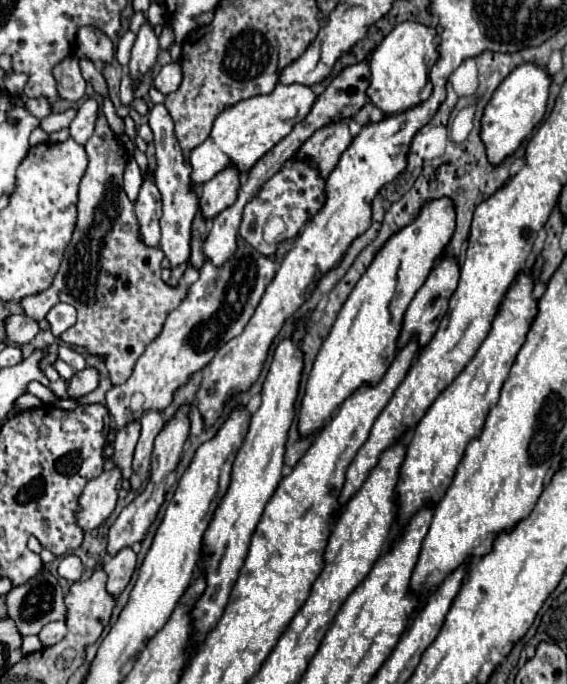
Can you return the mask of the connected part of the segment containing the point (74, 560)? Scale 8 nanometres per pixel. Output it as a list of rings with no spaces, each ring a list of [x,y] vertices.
[[[74,554],[64,556],[62,562],[60,562],[60,566],[58,566],[58,574],[60,574],[62,578],[70,580],[70,582],[80,580],[80,578],[82,578],[82,572],[84,572],[84,566],[82,566],[80,558],[74,556]]]

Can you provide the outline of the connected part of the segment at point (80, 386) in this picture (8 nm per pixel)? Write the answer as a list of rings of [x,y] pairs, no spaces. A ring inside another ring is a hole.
[[[86,368],[82,372],[76,372],[72,380],[68,382],[68,396],[70,398],[82,398],[90,394],[98,386],[98,372],[94,368]]]

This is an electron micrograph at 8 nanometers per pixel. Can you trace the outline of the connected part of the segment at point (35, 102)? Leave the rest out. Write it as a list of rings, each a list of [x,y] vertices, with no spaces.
[[[28,98],[26,100],[28,110],[32,110],[32,114],[36,114],[38,118],[46,118],[52,114],[52,104],[46,102],[46,98]]]

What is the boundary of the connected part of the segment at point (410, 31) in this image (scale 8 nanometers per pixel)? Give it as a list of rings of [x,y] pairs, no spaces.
[[[402,22],[398,24],[372,52],[370,56],[370,88],[368,98],[374,106],[388,114],[404,112],[412,106],[418,106],[420,92],[428,82],[428,62],[432,60],[432,54],[438,54],[438,44],[434,42],[438,36],[436,28],[420,24],[420,22]]]

